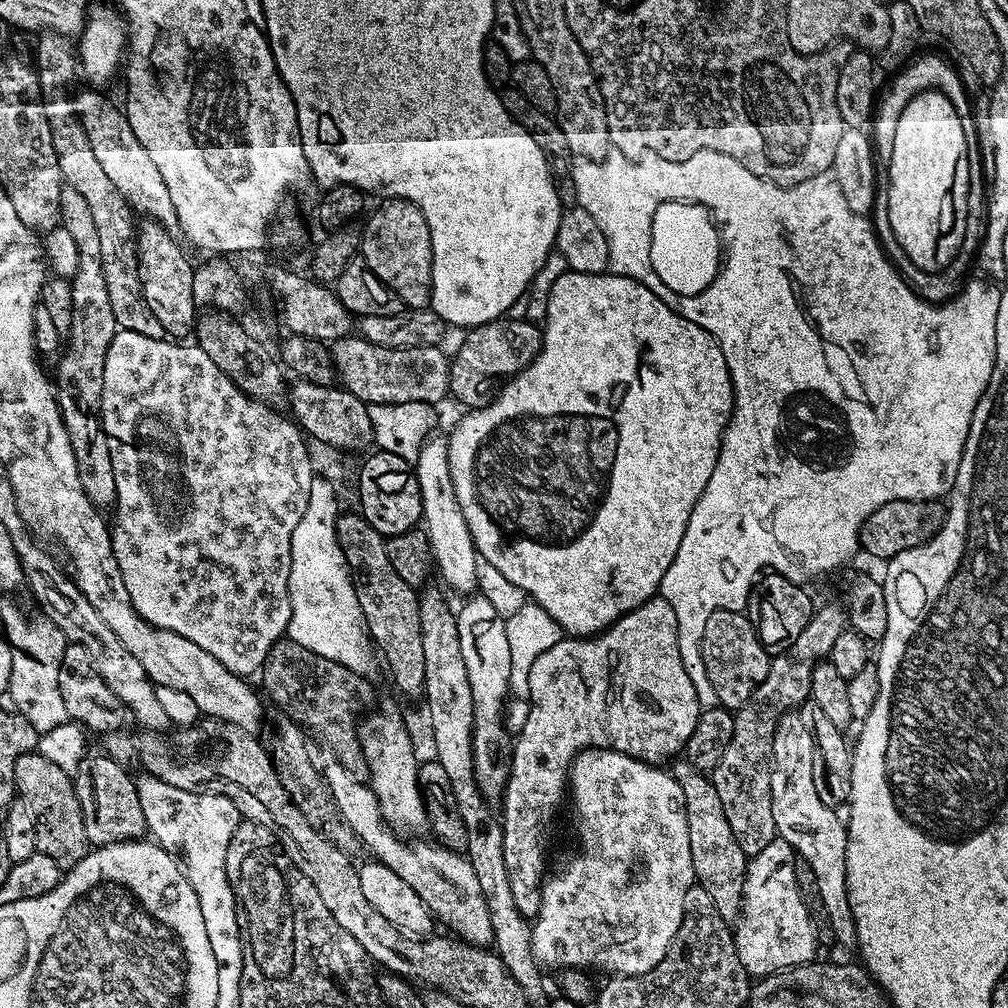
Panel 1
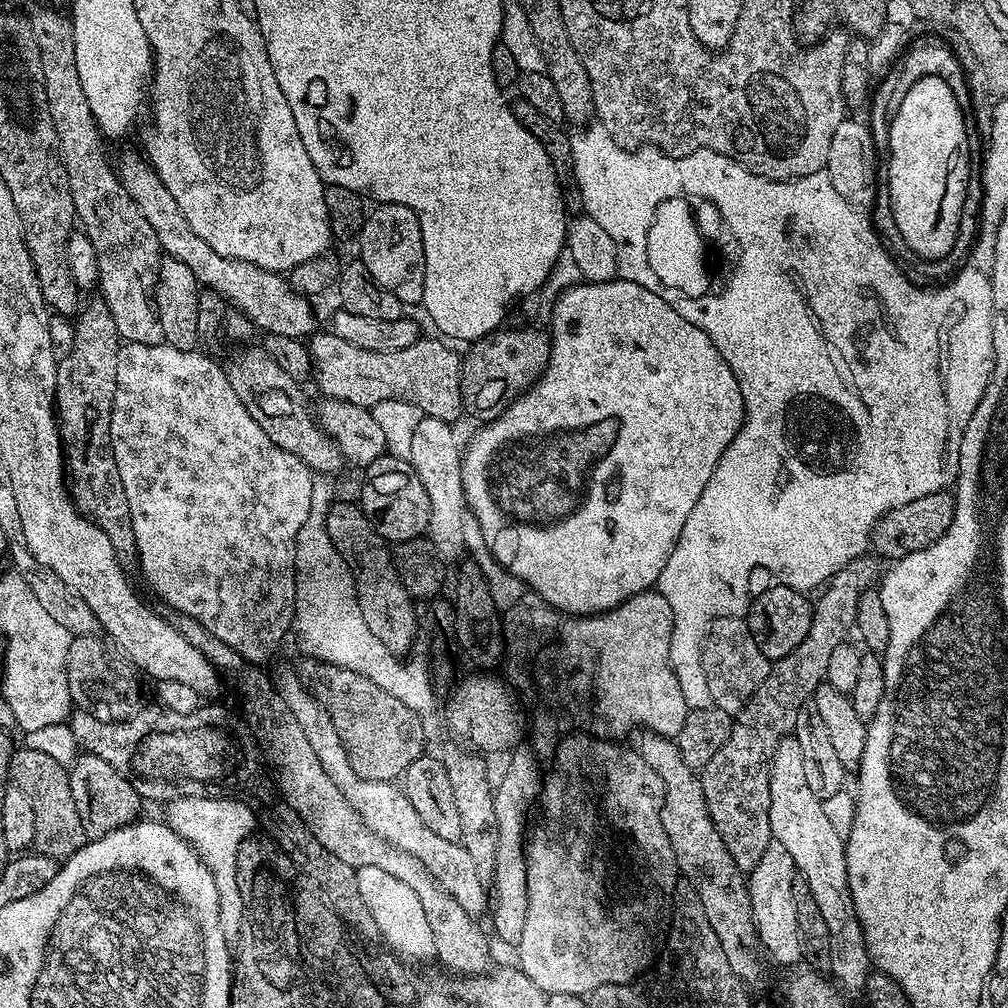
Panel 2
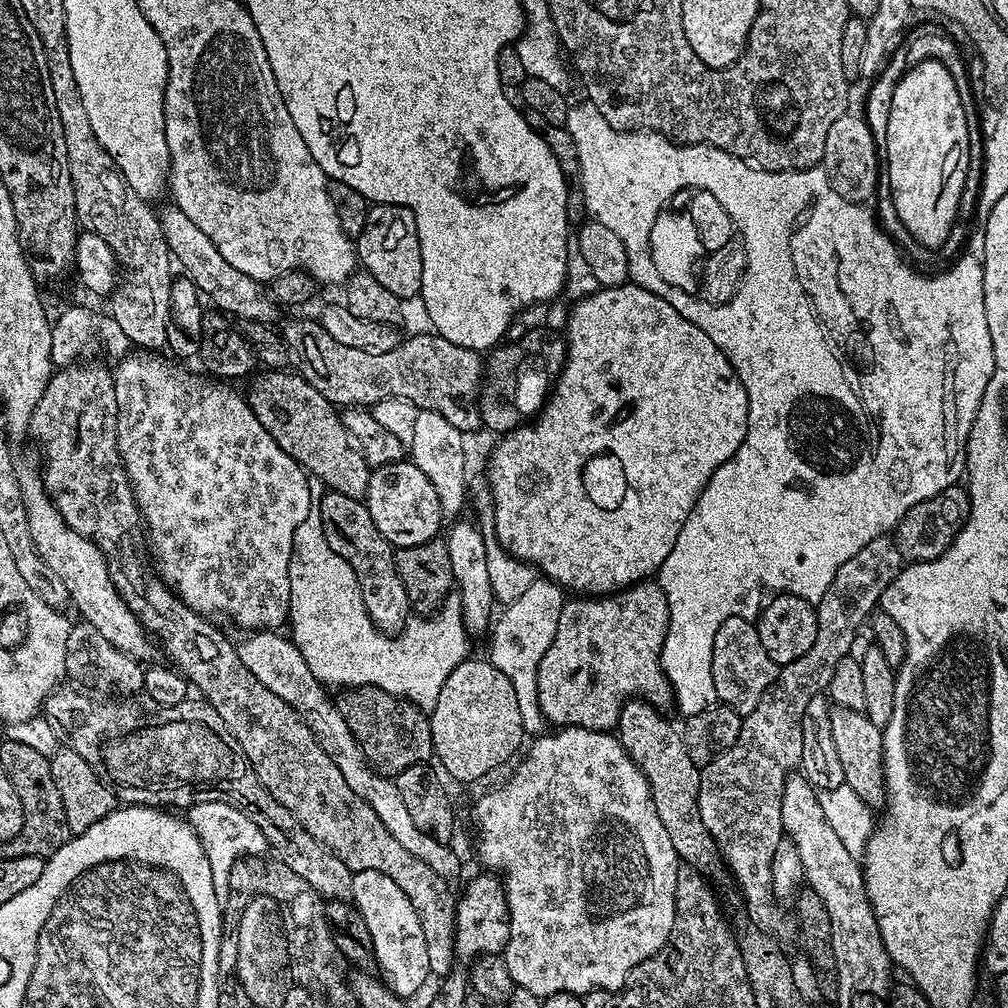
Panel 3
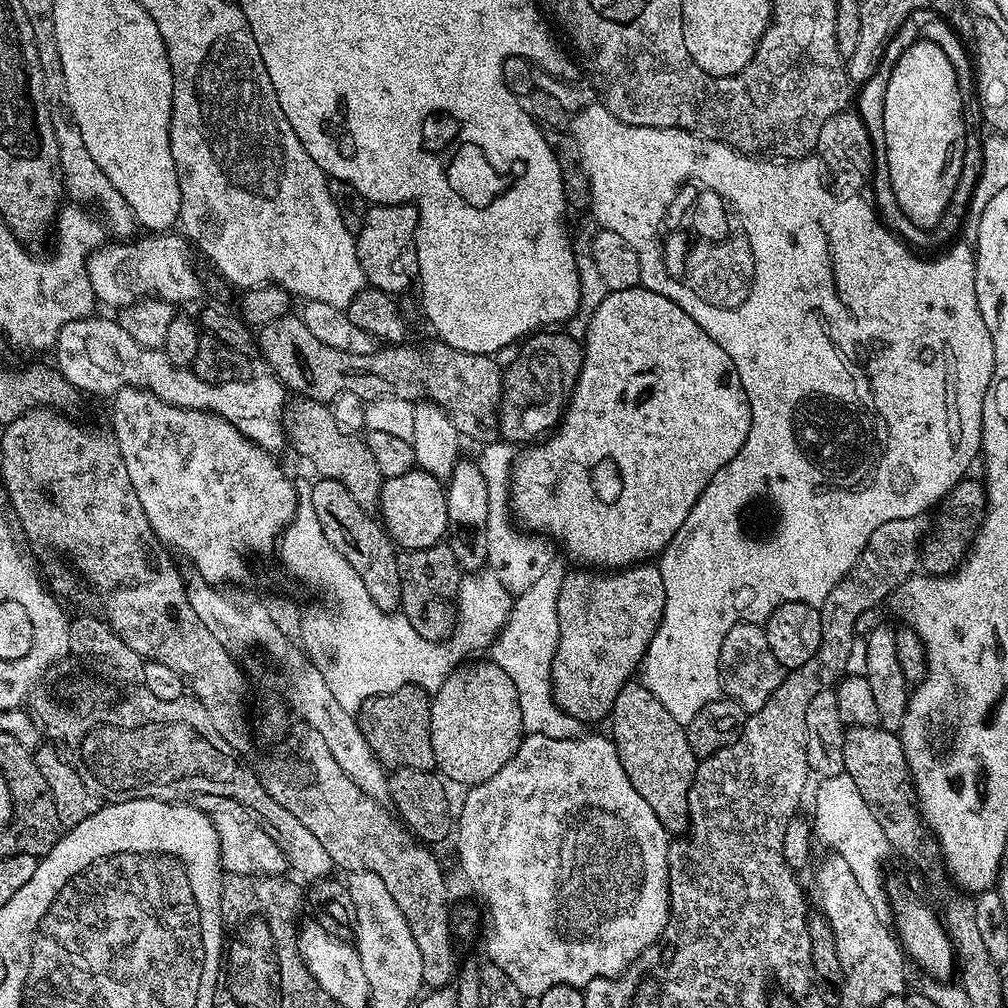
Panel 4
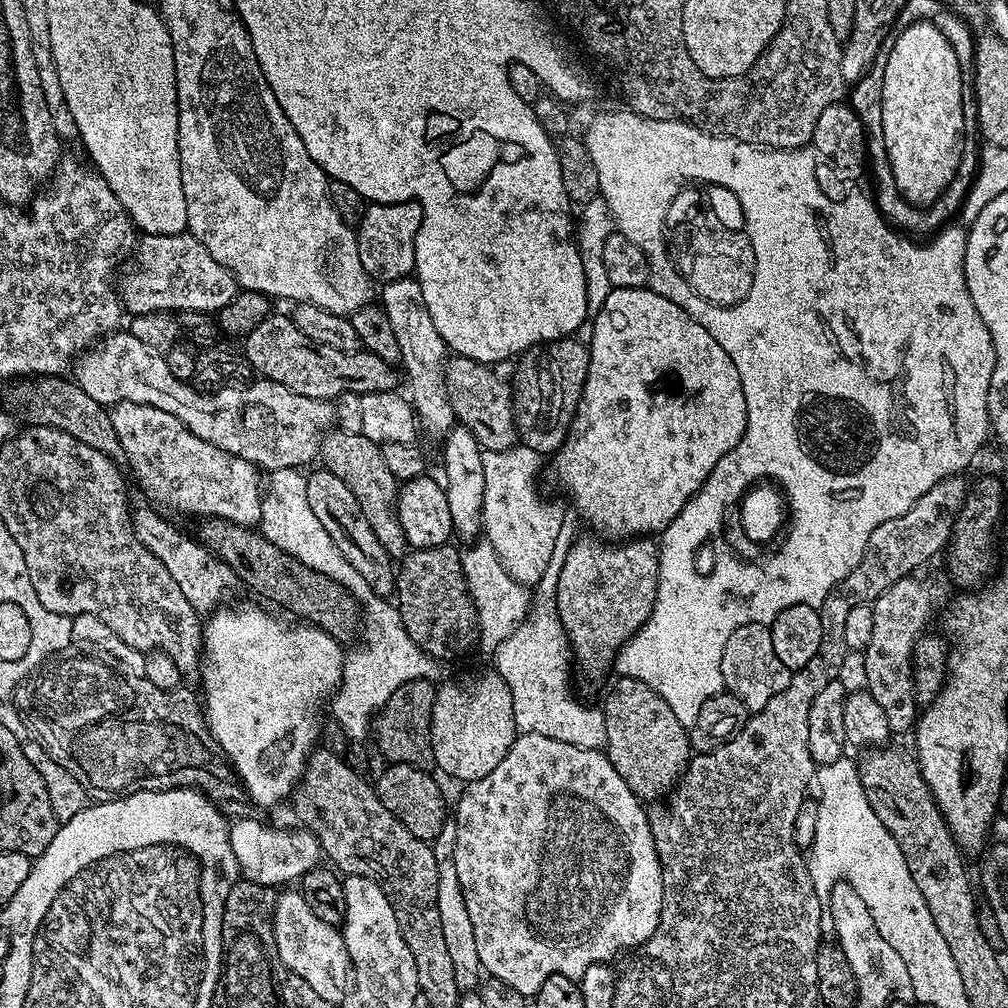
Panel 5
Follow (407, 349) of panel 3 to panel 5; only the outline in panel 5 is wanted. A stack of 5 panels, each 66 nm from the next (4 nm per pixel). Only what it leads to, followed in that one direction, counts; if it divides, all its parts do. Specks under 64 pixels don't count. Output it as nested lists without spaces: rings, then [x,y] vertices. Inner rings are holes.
[[[270,314],[254,330],[250,330],[243,337],[244,350],[242,356],[252,369],[253,373],[259,374],[265,380],[273,380],[286,390],[294,390],[294,394],[302,394],[306,398],[318,398],[319,400],[335,401],[335,396],[344,396],[347,392],[363,394],[366,392],[390,392],[397,387],[396,368],[387,364],[378,354],[367,350],[359,352],[343,352],[334,350],[334,346],[322,346],[322,342],[314,342],[314,338],[306,338],[298,326],[294,326],[291,315],[276,316]],[[453,355],[445,364],[444,377],[452,412],[458,423],[474,434],[481,448],[486,451],[504,451],[518,444],[511,383],[499,379],[492,366],[458,355]]]

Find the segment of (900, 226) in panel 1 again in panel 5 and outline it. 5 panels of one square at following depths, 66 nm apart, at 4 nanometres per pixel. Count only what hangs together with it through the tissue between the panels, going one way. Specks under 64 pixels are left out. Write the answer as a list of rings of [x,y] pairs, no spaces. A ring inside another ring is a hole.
[[[917,20],[904,26],[900,32],[900,37],[896,41],[891,41],[887,49],[888,61],[884,67],[884,81],[882,82],[882,134],[886,142],[886,154],[892,167],[892,177],[898,186],[898,190],[908,201],[917,206],[927,206],[933,204],[939,196],[948,190],[950,182],[960,165],[962,150],[964,149],[964,99],[962,98],[962,70],[958,70],[958,57],[954,55],[954,46],[946,42],[946,34],[938,30],[931,20]]]

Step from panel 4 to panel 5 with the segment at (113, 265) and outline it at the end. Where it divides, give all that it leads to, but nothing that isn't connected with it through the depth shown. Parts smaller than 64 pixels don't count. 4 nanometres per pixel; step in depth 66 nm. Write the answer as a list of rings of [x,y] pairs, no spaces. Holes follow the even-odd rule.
[[[187,230],[169,236],[141,235],[134,249],[135,260],[136,265],[124,277],[121,275],[118,280],[118,295],[123,311],[132,316],[141,316],[151,312],[218,314],[235,298],[238,291],[236,279],[232,277],[230,270],[214,262],[214,258],[210,258],[210,250],[206,250],[206,246],[202,246],[202,242],[198,242],[198,238],[194,238]]]

